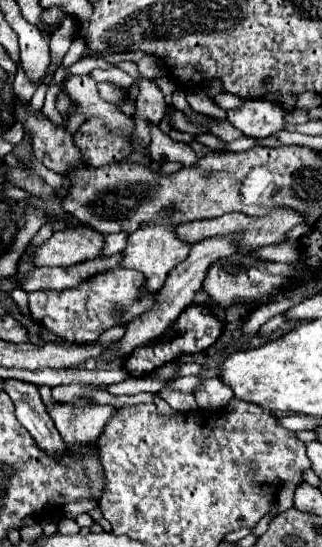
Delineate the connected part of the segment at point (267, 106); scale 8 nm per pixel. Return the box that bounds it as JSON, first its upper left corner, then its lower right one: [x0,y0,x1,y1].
[228,100,290,138]

